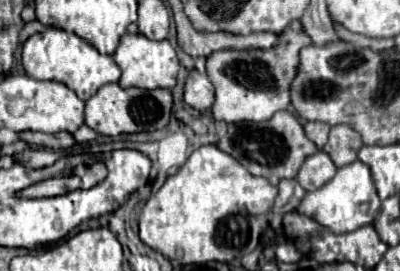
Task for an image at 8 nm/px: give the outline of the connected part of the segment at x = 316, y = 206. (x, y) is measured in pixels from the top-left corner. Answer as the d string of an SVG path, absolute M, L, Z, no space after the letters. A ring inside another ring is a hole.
M354 161L350 165L340 167L336 171L336 175L328 183L324 183L320 189L306 193L296 211L300 215L312 217L322 227L330 229L332 233L342 235L342 233L356 231L364 225L370 225L380 211L380 197L376 193L368 167L364 167L364 163L360 163L360 161Z

